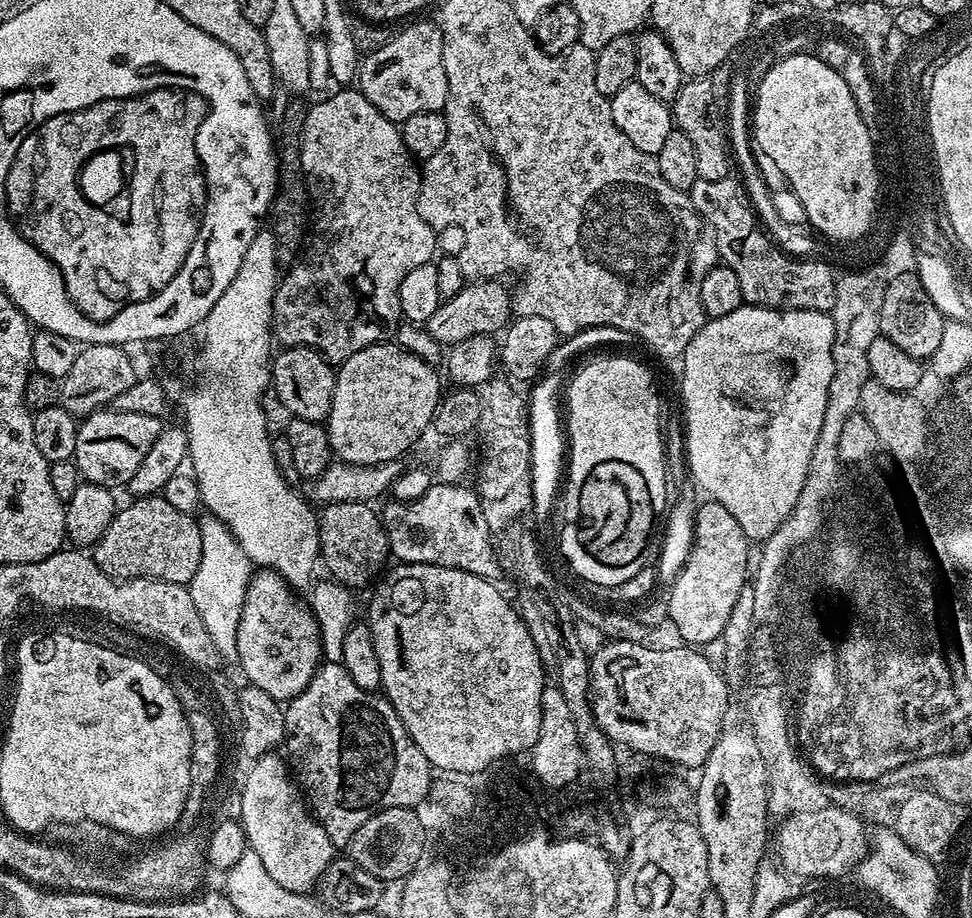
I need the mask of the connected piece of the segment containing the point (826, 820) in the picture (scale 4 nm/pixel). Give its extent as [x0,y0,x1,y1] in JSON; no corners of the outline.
[778,808,870,879]

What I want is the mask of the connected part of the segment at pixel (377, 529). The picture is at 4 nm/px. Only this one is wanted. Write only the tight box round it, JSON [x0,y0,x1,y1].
[318,502,389,590]

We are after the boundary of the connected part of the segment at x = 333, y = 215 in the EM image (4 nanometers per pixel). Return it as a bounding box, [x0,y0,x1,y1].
[272,90,438,358]

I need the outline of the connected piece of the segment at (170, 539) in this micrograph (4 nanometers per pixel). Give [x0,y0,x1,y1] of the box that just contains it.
[94,494,202,585]

